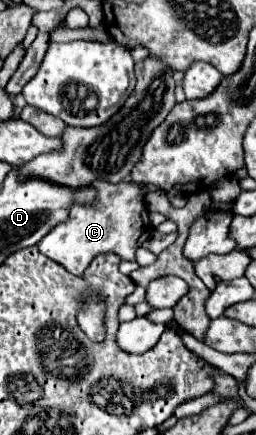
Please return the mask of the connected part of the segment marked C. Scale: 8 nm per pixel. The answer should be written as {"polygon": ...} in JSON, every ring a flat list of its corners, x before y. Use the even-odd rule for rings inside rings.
{"polygon":[[95,180,89,186,97,190,93,206,75,204,69,210,69,218,55,226,39,244,39,252,57,264,65,266,71,274,83,276,83,270,91,264,91,260,99,254,113,252,123,260,135,260,135,250,150,238,152,227,147,222,147,206,145,198,137,184,133,182,103,182]]}

